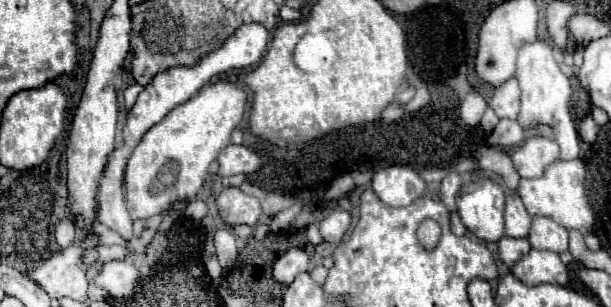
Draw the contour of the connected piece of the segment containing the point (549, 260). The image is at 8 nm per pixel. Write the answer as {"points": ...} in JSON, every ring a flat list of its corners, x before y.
{"points":[[531,249,517,265,511,267,511,273,525,285,539,285,539,283,557,283,567,285,569,273,565,275,567,267,561,263,559,255,553,251,537,251]]}

